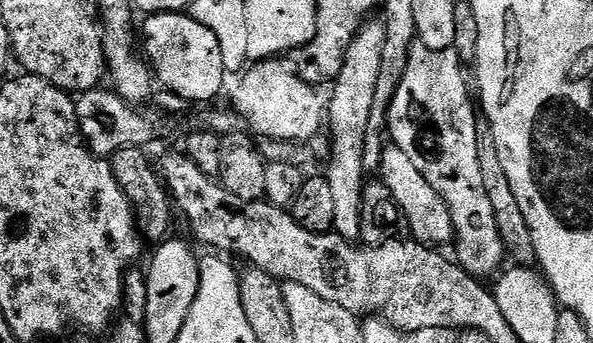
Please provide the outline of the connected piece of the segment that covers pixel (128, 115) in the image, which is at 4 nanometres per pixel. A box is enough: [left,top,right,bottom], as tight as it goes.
[75,88,170,158]

